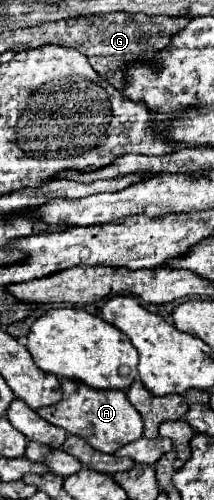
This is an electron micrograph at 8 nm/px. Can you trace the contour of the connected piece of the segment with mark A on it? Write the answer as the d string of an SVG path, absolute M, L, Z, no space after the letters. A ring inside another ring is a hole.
M60 380L60 384L62 384L64 398L54 406L46 406L46 408L38 410L38 414L44 420L52 422L54 426L64 428L70 434L76 434L76 436L88 440L88 444L94 450L100 450L106 454L114 454L120 446L130 444L142 436L142 432L144 432L142 418L136 412L136 408L130 406L126 392L94 390L76 380Z

